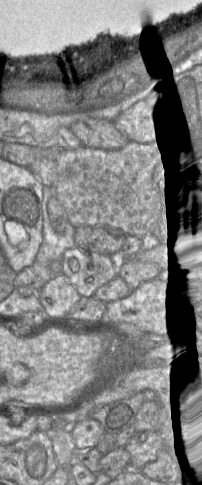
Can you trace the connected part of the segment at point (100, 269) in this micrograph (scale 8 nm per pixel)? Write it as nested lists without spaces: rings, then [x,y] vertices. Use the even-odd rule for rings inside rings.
[[[73,247],[61,258],[62,274],[81,297],[93,297],[95,291],[118,274],[118,259]]]

